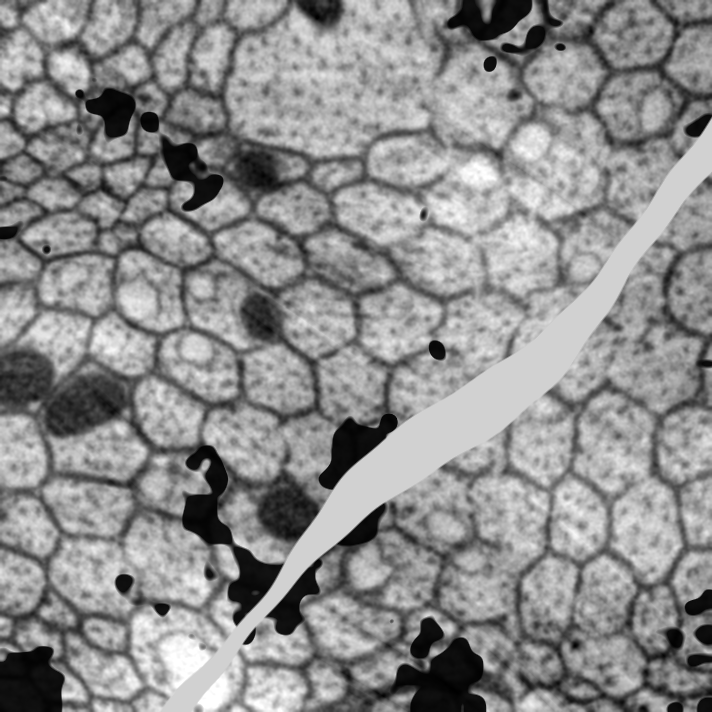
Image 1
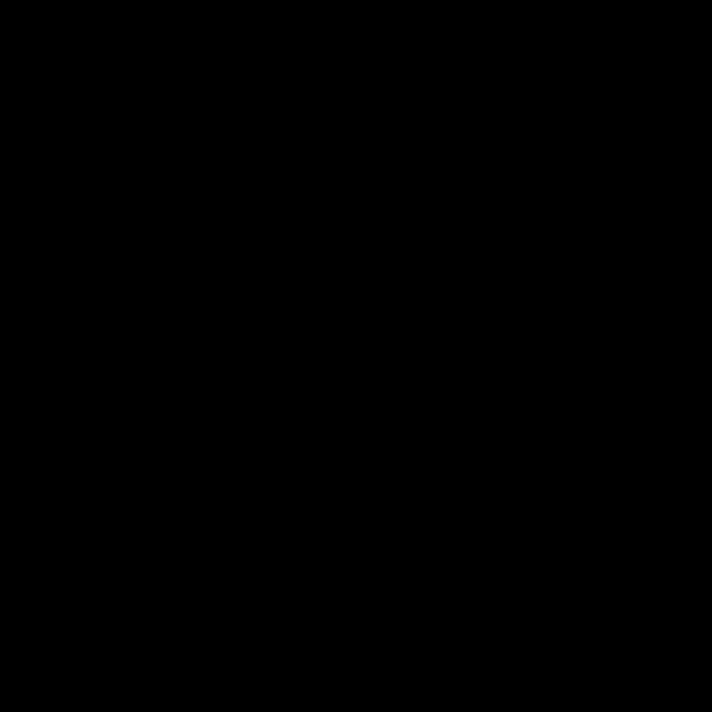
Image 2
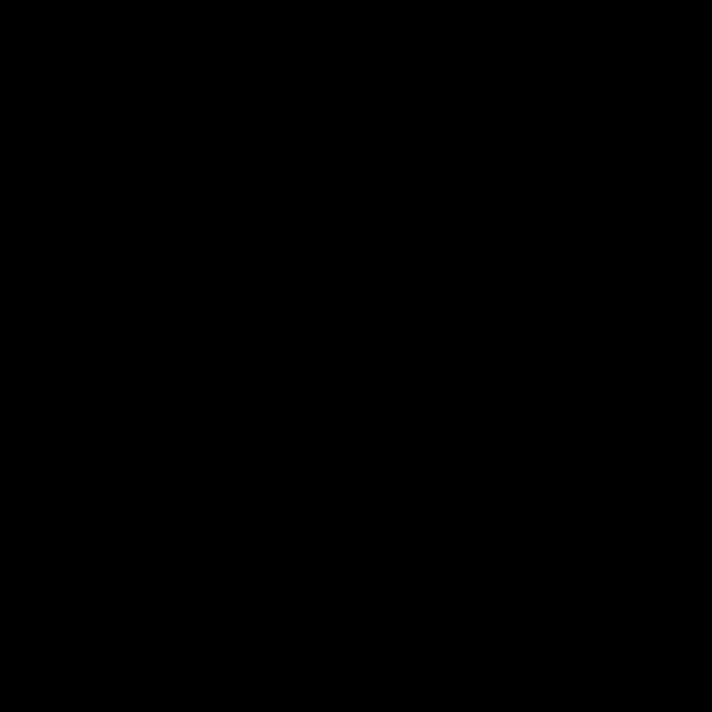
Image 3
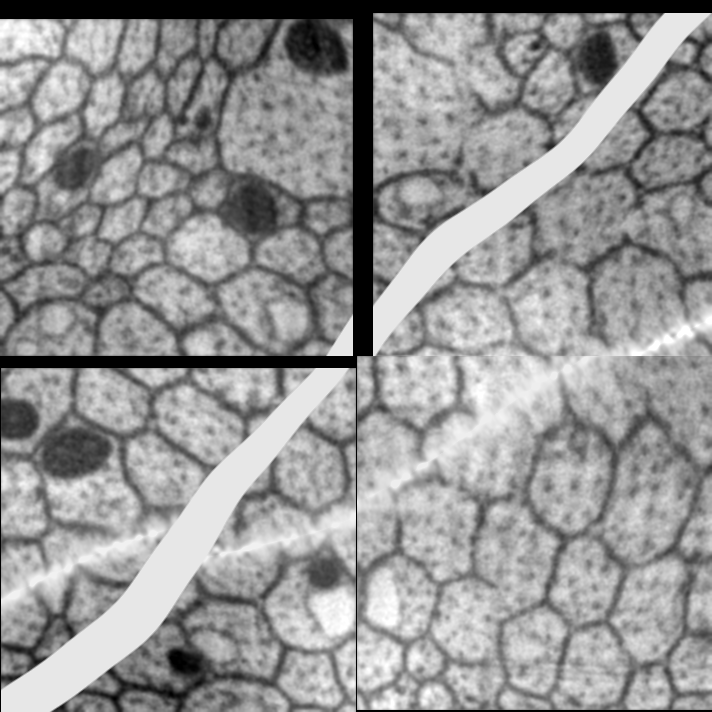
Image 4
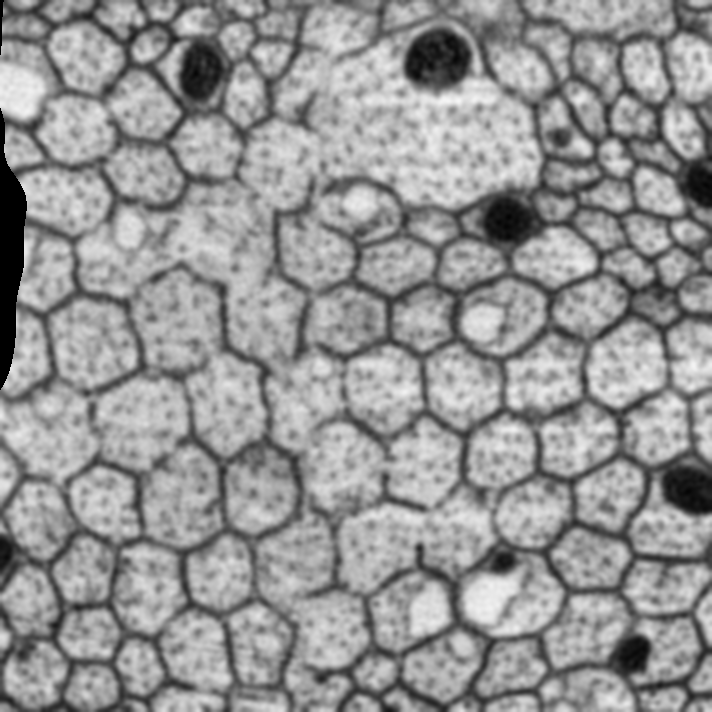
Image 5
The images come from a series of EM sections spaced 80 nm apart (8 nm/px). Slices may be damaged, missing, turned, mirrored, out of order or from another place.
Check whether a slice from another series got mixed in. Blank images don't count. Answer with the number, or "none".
none

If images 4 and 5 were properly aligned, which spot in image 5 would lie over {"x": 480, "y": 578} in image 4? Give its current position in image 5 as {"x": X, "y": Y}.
{"x": 324, "y": 584}

